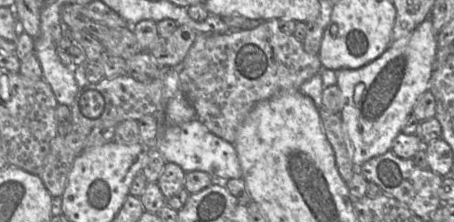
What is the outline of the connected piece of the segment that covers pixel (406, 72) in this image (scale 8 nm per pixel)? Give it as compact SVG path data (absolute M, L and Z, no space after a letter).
M430 18L425 19L409 35L395 42L375 60L357 69L337 70L337 85L343 95L340 112L343 131L353 146L353 163L360 167L367 160L391 150L393 140L402 131L420 96L429 89L432 65L438 51L437 33Z

